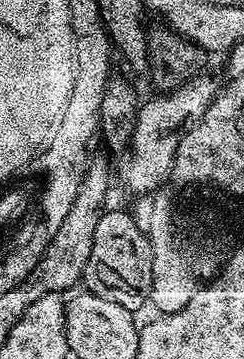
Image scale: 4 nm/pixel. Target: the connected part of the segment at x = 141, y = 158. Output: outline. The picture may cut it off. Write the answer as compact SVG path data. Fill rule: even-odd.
M208 73L191 79L178 89L153 94L153 99L146 98L139 104L133 125L131 146L123 160L124 168L118 171L118 179L124 182L124 187L132 195L144 195L147 191L155 192L164 182L169 182L174 157L184 133L210 109L214 101L218 83L208 76Z

